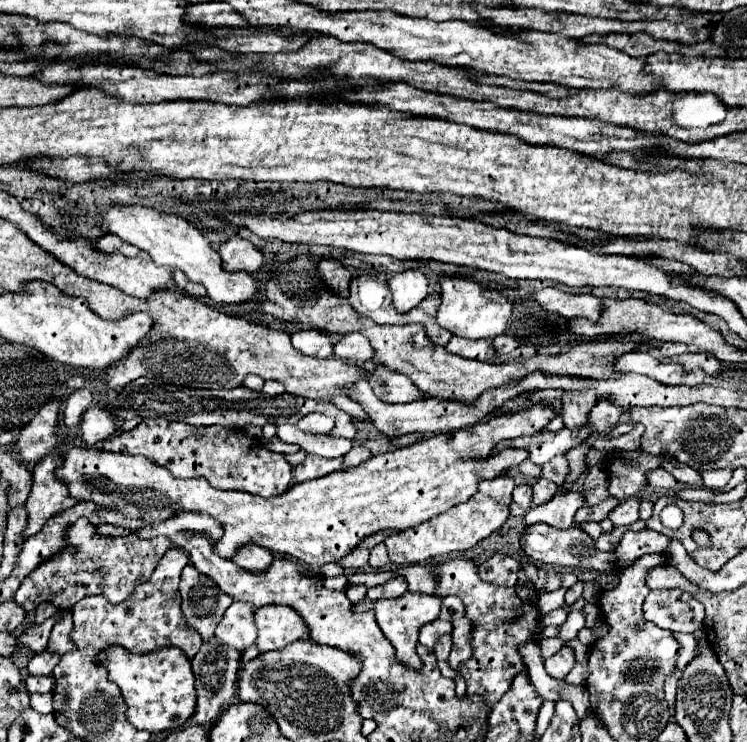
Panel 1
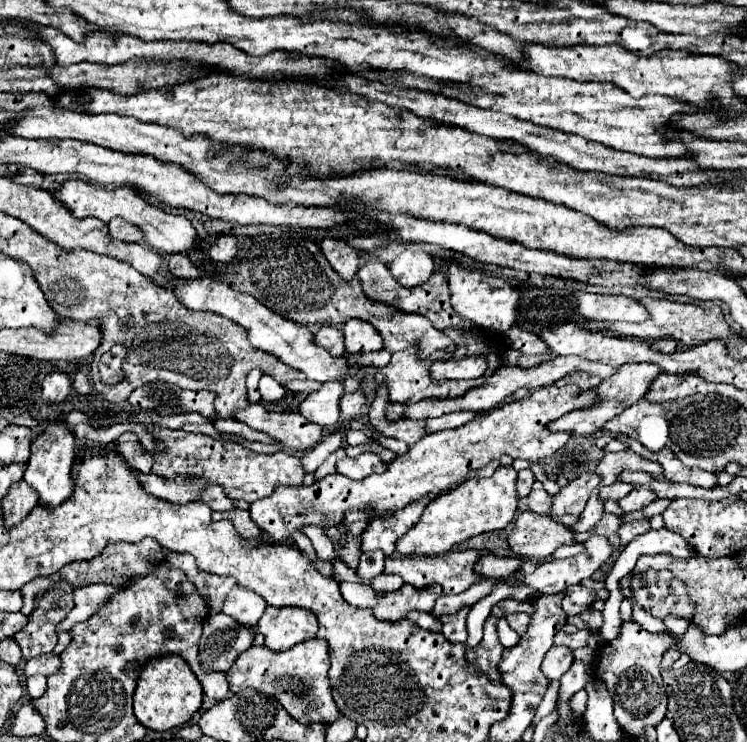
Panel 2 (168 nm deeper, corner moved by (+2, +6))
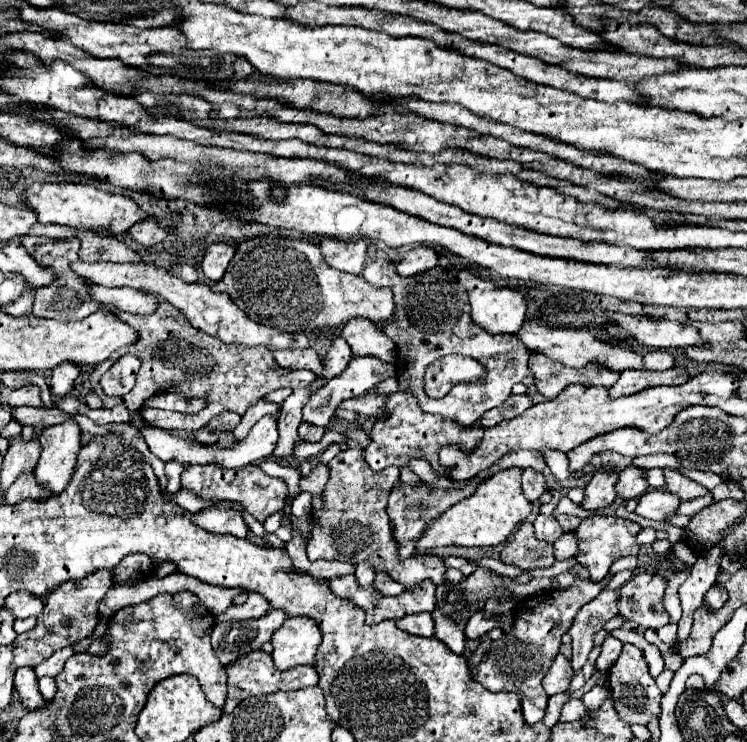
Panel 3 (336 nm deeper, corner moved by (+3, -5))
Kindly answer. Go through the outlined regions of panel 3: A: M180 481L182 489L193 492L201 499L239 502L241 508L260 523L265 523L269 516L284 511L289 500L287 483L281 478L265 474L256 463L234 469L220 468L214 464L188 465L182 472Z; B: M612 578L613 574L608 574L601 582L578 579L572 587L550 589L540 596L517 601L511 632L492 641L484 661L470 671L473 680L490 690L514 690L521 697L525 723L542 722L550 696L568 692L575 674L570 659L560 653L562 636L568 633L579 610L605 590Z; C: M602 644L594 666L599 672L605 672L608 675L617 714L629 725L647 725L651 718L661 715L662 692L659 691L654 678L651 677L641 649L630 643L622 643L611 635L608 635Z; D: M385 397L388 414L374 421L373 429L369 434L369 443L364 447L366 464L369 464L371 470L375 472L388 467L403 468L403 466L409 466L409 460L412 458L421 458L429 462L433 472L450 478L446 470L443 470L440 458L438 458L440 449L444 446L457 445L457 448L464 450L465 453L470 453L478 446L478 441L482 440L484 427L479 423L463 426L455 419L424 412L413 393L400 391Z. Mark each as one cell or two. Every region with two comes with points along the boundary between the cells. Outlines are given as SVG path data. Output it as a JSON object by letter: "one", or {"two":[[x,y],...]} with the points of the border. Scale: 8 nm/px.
{"A":"one","B":{"two":[[560,653],[554,658],[541,681],[544,691],[549,696]]},"C":{"two":[[624,643],[616,658],[607,673]]},"D":"one"}

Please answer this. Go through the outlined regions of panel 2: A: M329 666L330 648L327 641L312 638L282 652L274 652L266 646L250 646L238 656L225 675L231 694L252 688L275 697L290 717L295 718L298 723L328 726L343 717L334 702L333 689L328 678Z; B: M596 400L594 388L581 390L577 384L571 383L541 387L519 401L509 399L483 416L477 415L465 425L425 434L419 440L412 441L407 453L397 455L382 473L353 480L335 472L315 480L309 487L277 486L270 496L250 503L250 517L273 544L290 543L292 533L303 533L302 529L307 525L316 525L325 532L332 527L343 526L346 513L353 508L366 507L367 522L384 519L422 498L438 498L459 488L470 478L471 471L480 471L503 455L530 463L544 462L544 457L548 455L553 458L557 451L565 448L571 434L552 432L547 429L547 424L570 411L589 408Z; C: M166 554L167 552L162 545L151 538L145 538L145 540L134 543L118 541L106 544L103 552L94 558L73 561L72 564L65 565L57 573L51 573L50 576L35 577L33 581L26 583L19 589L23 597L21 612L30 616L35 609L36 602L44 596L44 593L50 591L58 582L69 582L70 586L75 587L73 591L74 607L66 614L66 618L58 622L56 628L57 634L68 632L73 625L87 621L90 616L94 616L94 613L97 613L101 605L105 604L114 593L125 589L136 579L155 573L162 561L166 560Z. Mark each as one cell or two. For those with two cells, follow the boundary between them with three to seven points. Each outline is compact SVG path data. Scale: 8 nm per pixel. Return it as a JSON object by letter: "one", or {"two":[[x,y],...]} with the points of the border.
{"A":"one","B":"one","C":{"two":[[74,588],[102,582],[115,585],[119,589]]}}

